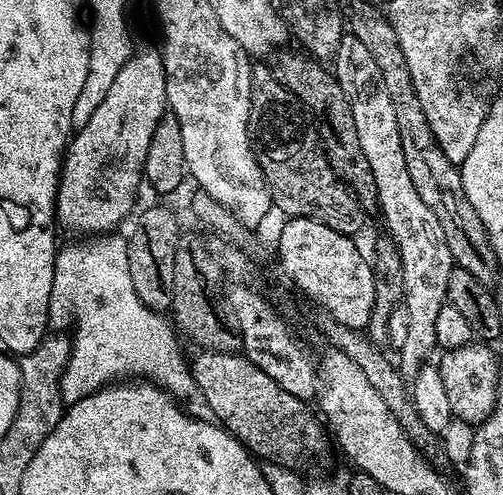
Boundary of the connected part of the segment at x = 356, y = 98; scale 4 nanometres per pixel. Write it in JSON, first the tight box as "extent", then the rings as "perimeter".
{"extent":[332,34,452,287],"perimeter":[[[343,34],[338,51],[332,60],[332,74],[337,79],[340,89],[350,97],[352,121],[356,121],[356,137],[360,137],[360,146],[364,148],[364,157],[368,157],[368,165],[372,169],[372,177],[376,177],[376,193],[380,216],[386,222],[388,237],[396,245],[400,253],[400,265],[404,265],[404,281],[419,283],[425,287],[443,282],[444,276],[452,266],[450,250],[446,244],[444,233],[440,229],[440,221],[436,221],[436,213],[424,205],[420,193],[416,193],[416,185],[412,185],[412,177],[408,177],[408,161],[404,161],[404,145],[400,145],[400,129],[396,125],[396,109],[392,105],[392,97],[388,97],[388,85],[384,85],[384,77],[380,73],[380,65],[368,53],[360,40],[354,35]]]}

